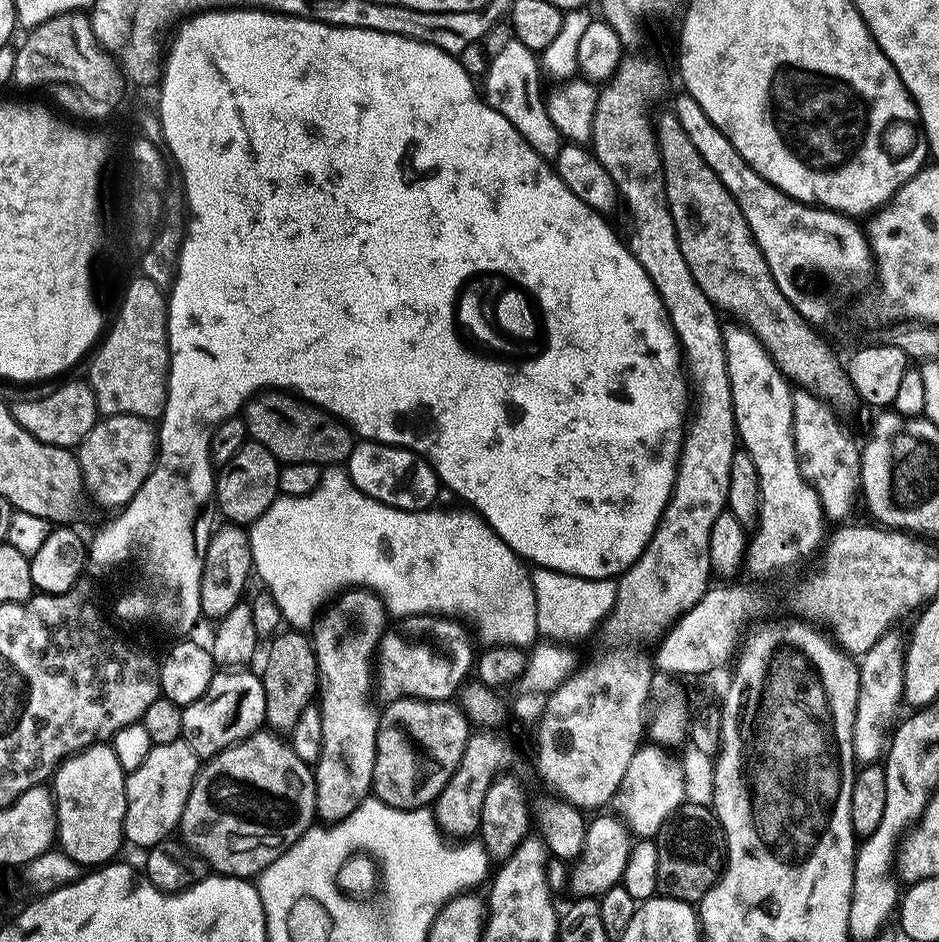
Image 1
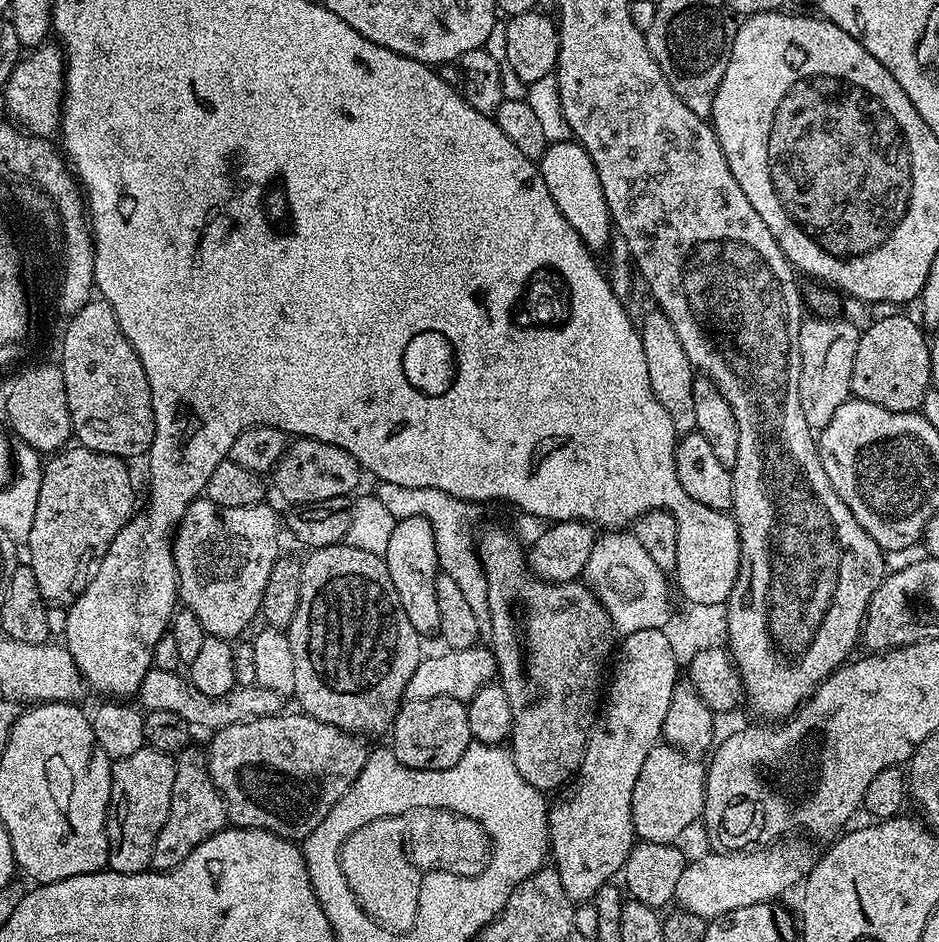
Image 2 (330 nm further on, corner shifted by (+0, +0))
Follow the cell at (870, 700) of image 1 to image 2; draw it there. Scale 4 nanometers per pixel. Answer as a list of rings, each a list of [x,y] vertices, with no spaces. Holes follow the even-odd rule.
[[[788,838],[751,850],[715,851],[685,863],[674,897],[683,911],[709,922],[746,906],[775,901],[775,896],[790,891],[795,884],[796,887],[803,885],[818,859],[817,853],[812,853],[811,846],[803,844],[800,838]]]

